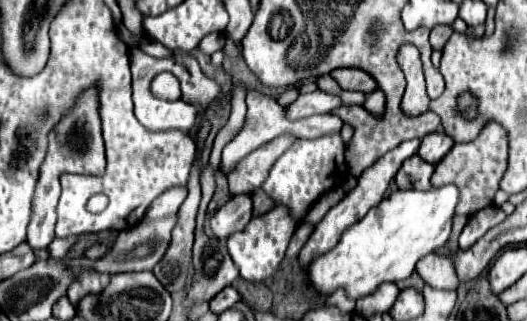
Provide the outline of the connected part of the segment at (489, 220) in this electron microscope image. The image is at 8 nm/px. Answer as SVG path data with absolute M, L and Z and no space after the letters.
M487 206L483 208L479 214L471 216L469 222L465 224L461 236L459 236L459 248L467 250L471 248L487 230L491 230L493 226L501 224L505 220L505 212L499 206Z

